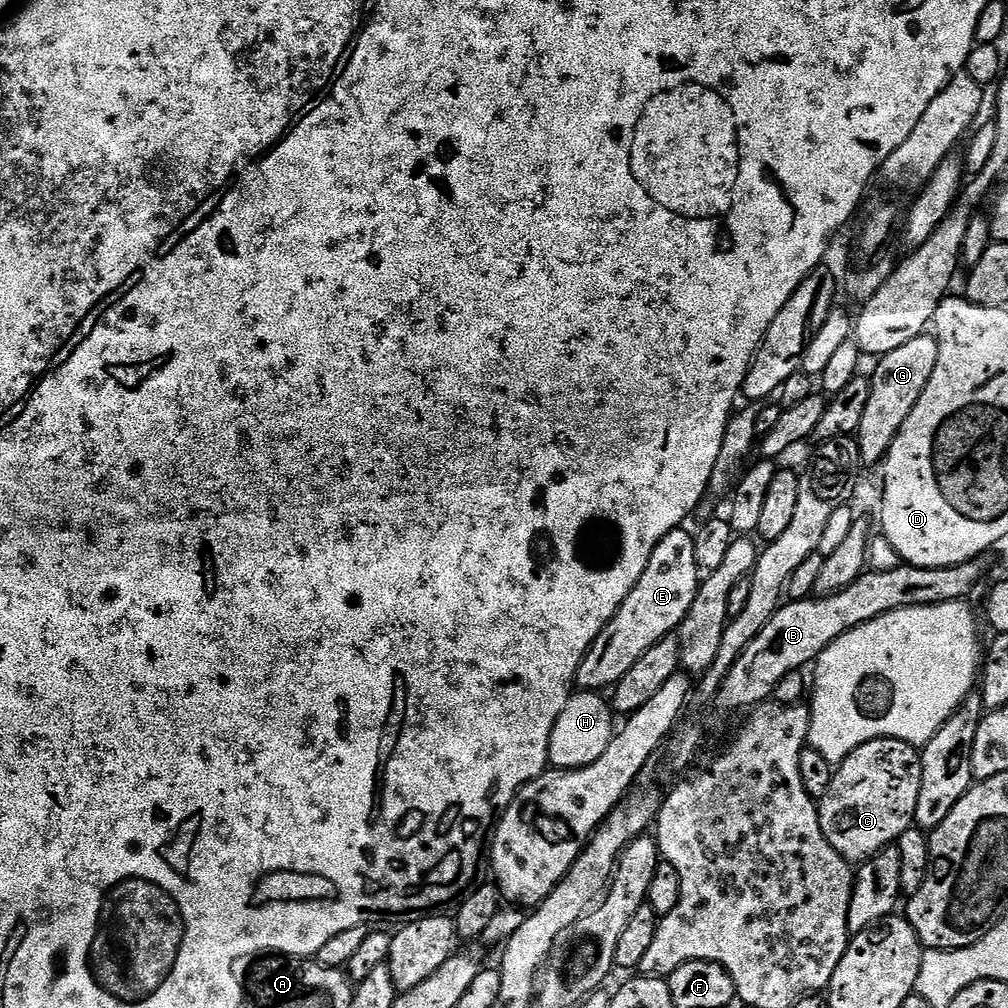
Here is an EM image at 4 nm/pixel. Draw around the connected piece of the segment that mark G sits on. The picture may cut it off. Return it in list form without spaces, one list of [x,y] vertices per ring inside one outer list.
[[[932,334],[910,338],[910,342],[898,346],[898,350],[890,350],[879,357],[875,364],[876,369],[870,372],[870,399],[862,414],[862,426],[854,437],[858,442],[860,463],[864,466],[879,465],[883,461],[906,418],[910,418],[910,410],[918,406],[922,390],[926,390],[926,382],[930,382],[930,374],[934,374],[934,366],[938,366],[938,342]]]

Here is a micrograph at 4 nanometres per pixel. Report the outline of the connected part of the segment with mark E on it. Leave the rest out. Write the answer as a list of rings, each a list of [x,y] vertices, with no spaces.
[[[687,527],[675,528],[650,554],[650,562],[646,570],[642,570],[642,578],[630,590],[626,602],[616,612],[613,620],[598,634],[592,643],[592,649],[580,663],[575,683],[581,689],[611,689],[662,638],[673,635],[688,616],[690,606],[694,606],[694,598],[700,589],[698,562],[694,562],[694,535],[687,532]]]

